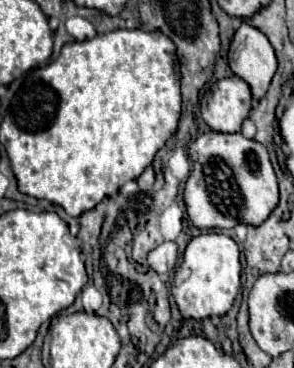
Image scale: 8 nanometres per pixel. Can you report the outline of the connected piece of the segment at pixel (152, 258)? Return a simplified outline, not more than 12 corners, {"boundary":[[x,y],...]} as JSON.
{"boundary":[[161,243],[149,253],[153,271],[167,275],[177,265],[177,245]]}

